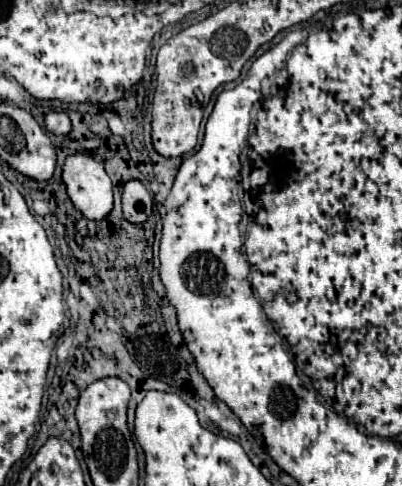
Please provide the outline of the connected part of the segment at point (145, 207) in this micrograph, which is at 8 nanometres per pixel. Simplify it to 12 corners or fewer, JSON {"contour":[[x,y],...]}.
{"contour":[[141,181],[123,185],[123,215],[143,223],[153,211],[151,193]]}

